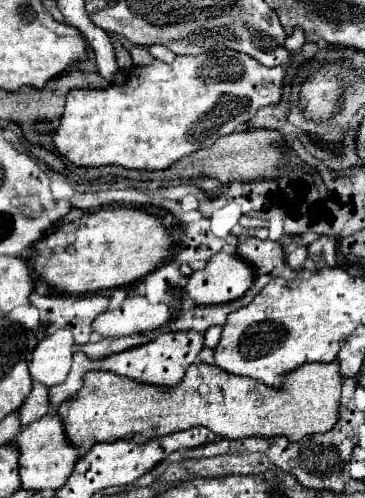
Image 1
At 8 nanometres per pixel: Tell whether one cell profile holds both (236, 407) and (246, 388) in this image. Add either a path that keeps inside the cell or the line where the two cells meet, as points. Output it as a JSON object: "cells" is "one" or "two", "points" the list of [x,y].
{"cells":"one","points":[[232,406],[227,397]]}

